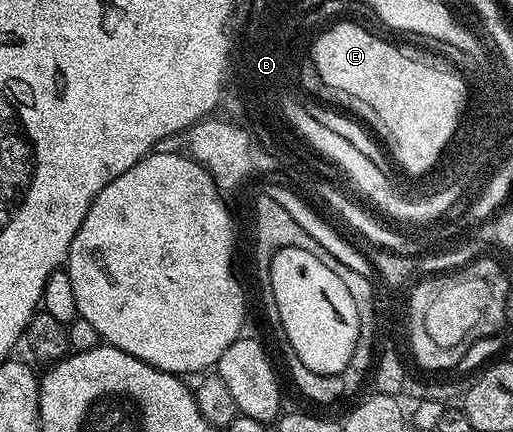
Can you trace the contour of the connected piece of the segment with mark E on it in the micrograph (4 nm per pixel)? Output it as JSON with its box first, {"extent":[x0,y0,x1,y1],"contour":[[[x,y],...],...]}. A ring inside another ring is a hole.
{"extent":[315,23,468,176],"contour":[[[362,23],[338,24],[334,25],[335,32],[323,30],[323,40],[315,47],[315,60],[325,82],[332,84],[334,93],[344,92],[379,115],[378,123],[389,130],[393,141],[389,152],[399,168],[403,167],[411,176],[430,173],[440,163],[440,156],[453,139],[468,107],[466,82],[447,68],[434,68],[406,56],[391,45],[390,39],[368,32]],[[411,100],[419,100],[415,112],[411,112]],[[451,112],[455,112],[458,120],[451,120]],[[398,136],[403,136],[403,140],[396,140]],[[423,148],[431,148],[431,152],[423,152]]]}

